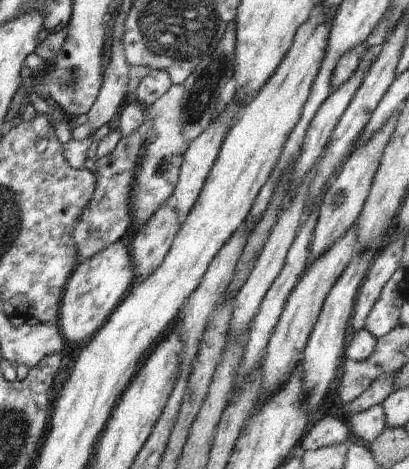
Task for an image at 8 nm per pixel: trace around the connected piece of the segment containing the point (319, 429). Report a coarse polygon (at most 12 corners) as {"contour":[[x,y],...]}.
{"contour":[[331,415],[317,421],[302,448],[318,450],[350,441],[349,426]]}

